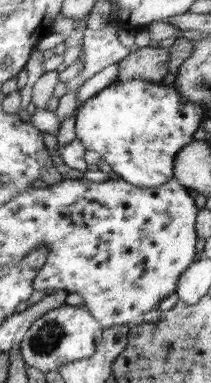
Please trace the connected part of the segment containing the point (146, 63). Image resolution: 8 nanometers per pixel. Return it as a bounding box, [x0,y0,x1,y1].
[118,44,171,84]

